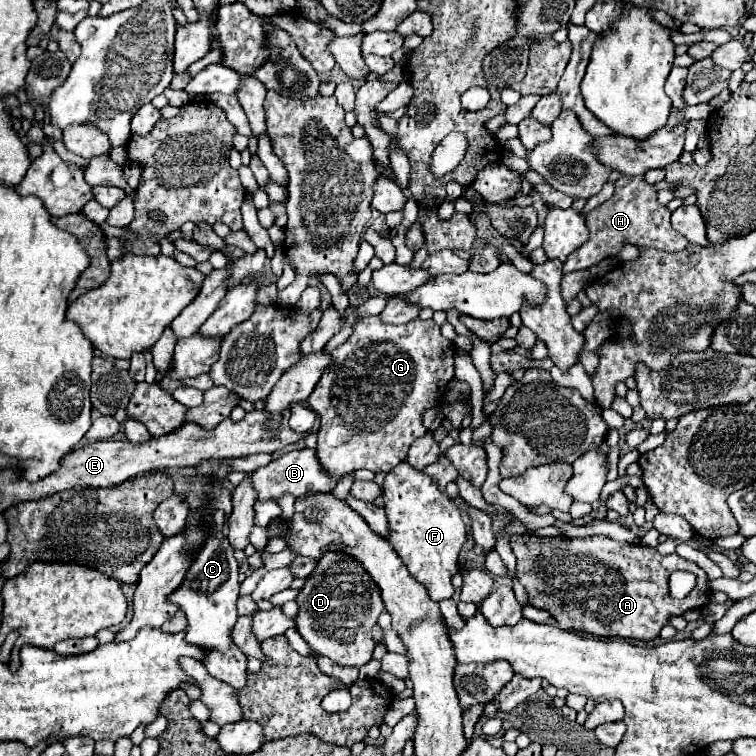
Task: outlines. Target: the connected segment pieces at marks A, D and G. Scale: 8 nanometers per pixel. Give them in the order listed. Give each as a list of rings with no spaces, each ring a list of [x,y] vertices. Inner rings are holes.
[[[531,533],[513,535],[511,549],[517,557],[517,575],[529,595],[529,603],[537,609],[547,609],[555,617],[559,627],[565,631],[589,633],[595,637],[625,637],[625,639],[649,641],[659,635],[661,627],[667,625],[667,619],[671,615],[683,615],[687,609],[699,609],[709,603],[707,573],[695,563],[681,559],[677,553],[663,557],[651,547],[619,543],[603,535],[583,539],[559,539],[559,537],[535,537]],[[677,569],[691,571],[697,575],[697,585],[685,599],[673,599],[669,595],[667,581],[671,571]]]
[[[337,551],[323,553],[317,559],[313,573],[305,579],[305,587],[299,591],[295,601],[299,605],[299,613],[293,617],[295,629],[317,655],[325,655],[339,665],[353,667],[361,667],[371,661],[375,647],[373,627],[385,609],[381,591],[373,585],[369,573],[361,569],[359,561],[353,561],[353,557],[345,557],[345,553]]]
[[[367,317],[353,325],[351,337],[331,353],[329,369],[325,369],[315,391],[307,399],[309,407],[319,415],[317,459],[329,477],[341,477],[353,469],[369,469],[387,473],[401,461],[411,443],[425,433],[421,413],[441,405],[445,385],[453,379],[455,347],[443,339],[439,327],[429,321],[409,321],[405,325],[387,325],[379,317]]]

